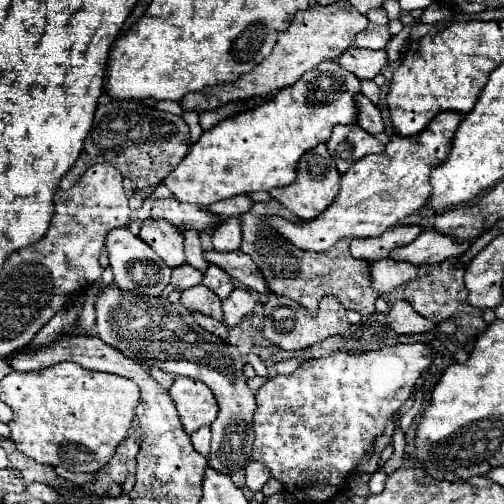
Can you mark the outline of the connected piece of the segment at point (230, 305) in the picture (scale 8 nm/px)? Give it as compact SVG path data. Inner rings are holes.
M235 288L231 292L231 296L221 302L223 304L223 324L227 328L237 326L243 316L251 314L255 302L257 302L257 298L253 296L253 292L243 290L243 288Z

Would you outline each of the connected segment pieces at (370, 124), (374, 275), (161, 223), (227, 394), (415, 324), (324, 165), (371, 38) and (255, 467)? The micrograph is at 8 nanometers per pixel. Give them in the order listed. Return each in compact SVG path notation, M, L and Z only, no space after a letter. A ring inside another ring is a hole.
M357 94L355 96L355 104L357 104L357 124L363 128L363 130L367 130L367 132L371 132L371 134L379 134L379 132L383 132L383 120L381 120L381 114L379 114L379 110L377 110L377 106L367 98L367 96L363 96L363 94Z
M379 260L371 264L371 282L375 290L381 294L393 292L397 286L409 282L411 278L417 276L417 266L411 262L397 262L397 260Z
M147 220L143 222L139 236L147 240L149 246L165 260L169 268L177 268L185 264L185 248L183 236L175 230L175 226L167 224L165 220Z
M105 288L95 302L95 310L95 332L105 344L119 348L127 358L133 358L139 364L149 364L169 374L189 376L211 388L219 404L219 416L211 424L213 442L209 466L227 476L245 468L251 460L251 414L255 410L255 398L245 386L245 362L239 350L229 342L215 338L211 332L205 332L195 322L193 314L187 314L179 304L171 304L161 296L137 296L119 288Z
M397 300L393 304L391 312L387 314L387 322L397 334L419 334L419 332L431 332L435 328L433 322L417 314L405 300Z
M319 144L315 148L311 148L309 152L305 152L297 164L297 178L293 184L283 186L283 188L275 188L269 194L279 200L285 208L289 208L295 216L299 216L301 220L311 220L315 216L319 216L337 196L339 192L339 170L335 168L327 146Z
M383 8L371 10L371 14L367 14L367 18L369 18L369 26L367 26L367 30L357 34L353 46L355 48L369 48L369 50L385 48L391 40L387 12Z
M249 462L247 468L245 468L245 484L249 490L253 492L259 492L263 488L263 484L269 480L269 470L267 466L263 466L261 462Z

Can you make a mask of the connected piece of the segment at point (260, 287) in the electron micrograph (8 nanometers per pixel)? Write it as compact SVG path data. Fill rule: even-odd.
M213 250L213 252L205 252L205 258L207 258L207 262L221 266L231 278L237 278L247 288L253 288L259 294L269 294L269 286L263 278L263 274L259 272L257 264L251 262L251 258L245 252L235 250L235 252L219 254Z

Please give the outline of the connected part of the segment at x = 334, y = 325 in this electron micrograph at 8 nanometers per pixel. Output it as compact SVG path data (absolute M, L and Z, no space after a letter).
M273 292L269 294L267 302L263 304L263 334L277 348L287 350L287 352L297 352L297 350L309 348L309 346L325 340L327 336L343 334L347 328L349 328L349 322L345 318L343 306L335 296L323 296L321 298L316 316L312 316L307 308L295 304L291 298L277 296Z

